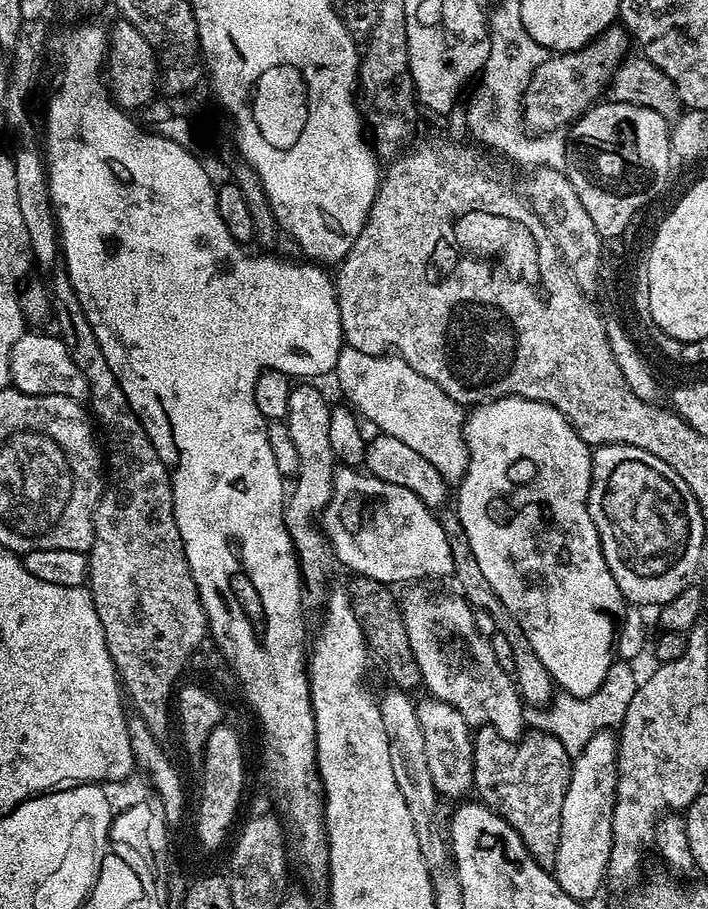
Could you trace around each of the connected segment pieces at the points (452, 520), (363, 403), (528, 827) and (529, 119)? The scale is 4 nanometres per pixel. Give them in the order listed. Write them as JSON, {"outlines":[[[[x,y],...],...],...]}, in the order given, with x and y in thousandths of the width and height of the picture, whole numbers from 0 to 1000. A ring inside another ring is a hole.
{"outlines":[[[[638,561],[623,562],[619,571],[633,594],[638,597],[638,628],[641,638],[650,641],[648,655],[660,660],[668,670],[686,671],[686,675],[692,675],[692,680],[698,680],[701,693],[720,705],[720,712],[726,715],[726,733],[723,734],[726,751],[736,771],[747,780],[754,779],[751,781],[763,781],[777,776],[782,767],[780,744],[771,737],[771,733],[766,733],[766,724],[760,724],[760,719],[754,719],[754,711],[749,711],[743,697],[737,697],[737,689],[732,689],[732,680],[726,680],[726,675],[720,675],[720,671],[715,671],[709,658],[703,658],[703,653],[698,653],[698,645],[692,645],[686,631],[681,631],[681,623],[675,623],[675,614],[669,614],[669,605],[664,605],[658,583],[653,583],[653,574]]],[[[482,382],[472,406],[473,414],[492,435],[490,441],[516,463],[520,461],[541,479],[573,486],[573,491],[596,499],[596,504],[602,504],[602,508],[607,508],[607,513],[613,513],[613,517],[619,517],[619,521],[624,521],[624,526],[633,529],[634,534],[648,534],[661,516],[661,492],[655,485],[658,453],[651,446],[641,442],[641,438],[636,438],[617,422],[607,420],[607,416],[590,411],[590,407],[581,405],[569,394],[558,389],[524,392],[511,389],[511,385]]],[[[688,799],[671,802],[667,816],[667,861],[671,875],[695,893],[702,893],[727,913],[732,922],[743,931],[766,954],[778,957],[788,939],[791,925],[791,901],[794,900],[794,878],[799,878],[802,851],[805,848],[805,831],[795,823],[787,811],[773,805],[751,803],[739,812],[726,815],[709,812],[703,803]]],[[[866,29],[850,33],[826,53],[770,64],[740,98],[737,131],[742,138],[753,146],[767,147],[801,142],[818,132],[855,105],[866,84],[888,61],[887,48],[890,41],[886,31]]]]}

